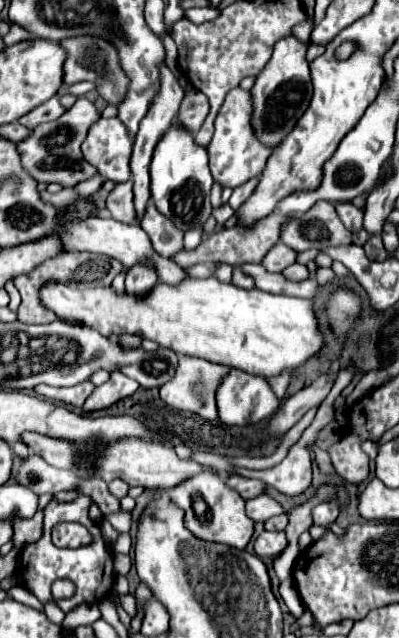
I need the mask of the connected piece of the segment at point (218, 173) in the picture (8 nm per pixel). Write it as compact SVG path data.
M236 87L234 91L230 91L218 111L218 117L214 121L214 137L210 141L210 145L206 147L208 151L208 159L210 159L210 171L216 183L220 183L222 187L230 187L236 189L240 185L244 185L248 179L252 177L260 177L266 161L272 153L276 153L276 145L268 147L264 143L260 143L254 135L252 129L252 95L250 91L244 91L240 87Z

